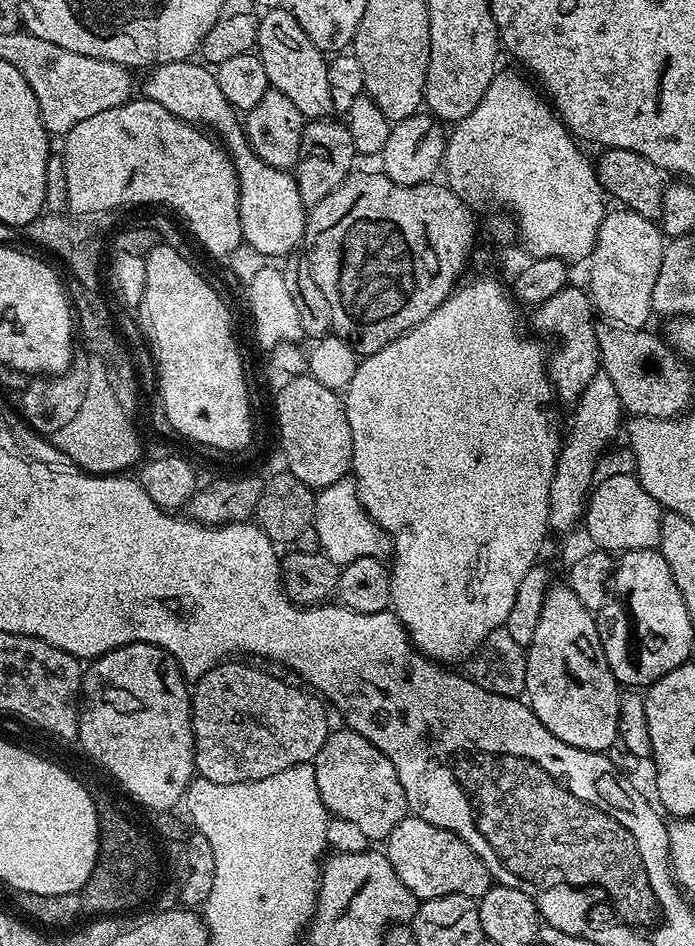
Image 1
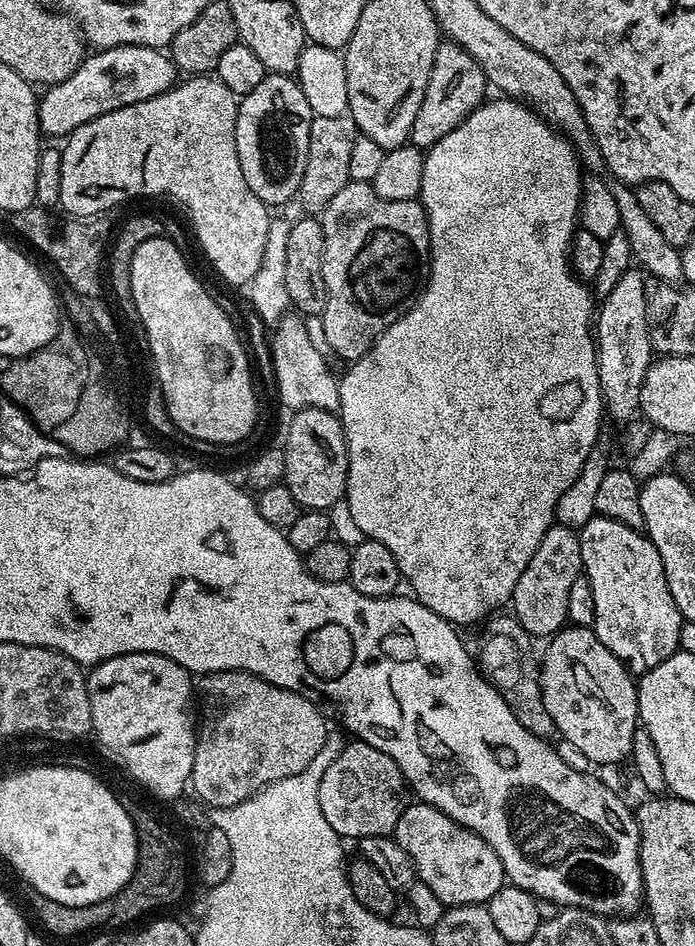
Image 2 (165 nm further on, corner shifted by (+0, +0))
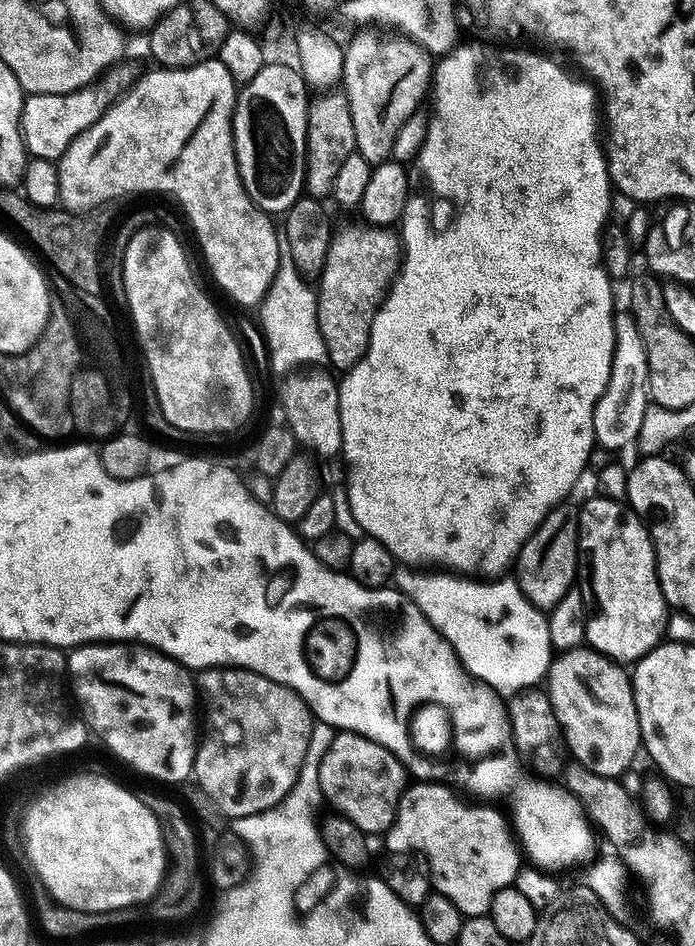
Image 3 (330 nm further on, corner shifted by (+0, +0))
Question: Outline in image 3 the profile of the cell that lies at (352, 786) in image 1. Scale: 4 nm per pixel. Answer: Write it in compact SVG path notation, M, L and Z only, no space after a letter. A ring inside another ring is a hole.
M337 731L334 742L330 742L330 750L326 750L318 766L318 782L321 797L325 801L328 799L333 813L345 816L366 834L384 834L394 822L410 777L404 771L402 762L386 750L386 746L370 742L370 738L362 734Z

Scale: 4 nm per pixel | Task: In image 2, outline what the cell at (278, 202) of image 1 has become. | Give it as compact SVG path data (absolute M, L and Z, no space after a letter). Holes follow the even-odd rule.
M114 46L93 51L85 55L84 61L78 66L78 70L74 70L74 74L70 74L70 78L51 85L45 91L48 93L39 97L41 133L45 137L66 138L74 130L78 130L78 126L102 114L110 114L110 110L118 110L134 102L146 102L146 98L162 94L177 80L178 69L173 64L171 55L165 54L161 49Z

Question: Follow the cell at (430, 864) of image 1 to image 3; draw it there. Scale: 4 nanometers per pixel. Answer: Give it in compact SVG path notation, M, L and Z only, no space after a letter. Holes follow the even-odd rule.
M412 782L409 783L408 787L404 790L404 796L400 800L400 805L396 811L396 817L394 822L390 825L387 830L386 835L383 837L384 844L392 852L400 852L396 854L408 854L404 852L421 852L424 855L424 860L428 863L428 868L426 867L427 875L430 877L430 884L433 889L437 892L441 892L446 898L450 898L450 902L454 902L454 906L458 906L460 913L465 916L465 918L470 916L487 916L490 906L492 905L492 899L494 894L498 890L515 885L516 876L519 875L522 869L522 852L518 847L518 841L514 835L513 829L510 827L510 820L503 811L500 812L499 807L493 806L488 802L469 802L467 799L460 800L461 793L459 791L453 790L449 785L443 782Z

